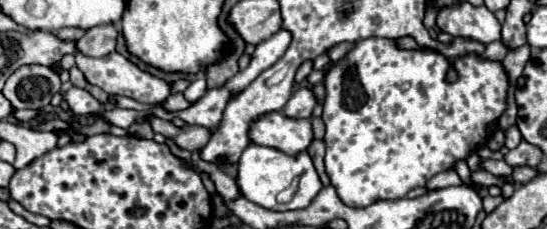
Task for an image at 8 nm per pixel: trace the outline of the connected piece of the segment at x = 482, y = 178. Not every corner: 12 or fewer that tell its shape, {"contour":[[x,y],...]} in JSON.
{"contour":[[483,171],[471,173],[471,181],[477,185],[503,185],[501,179]]}

